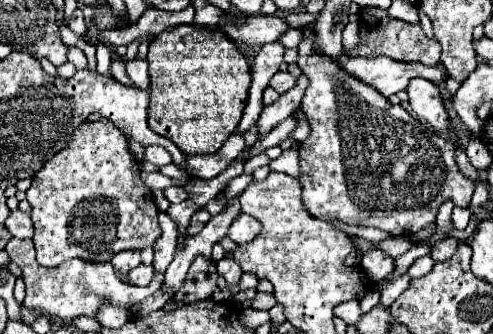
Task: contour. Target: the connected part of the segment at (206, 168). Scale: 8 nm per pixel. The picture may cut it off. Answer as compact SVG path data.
M232 133L226 143L212 155L192 155L188 157L188 173L202 179L212 179L222 173L246 147L244 133Z

